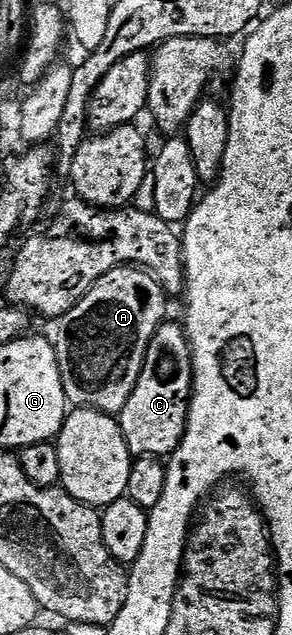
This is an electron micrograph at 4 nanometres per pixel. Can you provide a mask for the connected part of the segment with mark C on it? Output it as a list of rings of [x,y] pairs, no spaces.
[[[161,324],[156,337],[150,342],[148,353],[144,359],[144,369],[136,383],[136,389],[130,394],[126,406],[118,414],[120,429],[124,432],[124,440],[128,444],[133,457],[151,456],[153,458],[168,458],[179,449],[185,438],[188,426],[188,413],[194,399],[194,367],[192,343],[188,340],[185,325]]]

